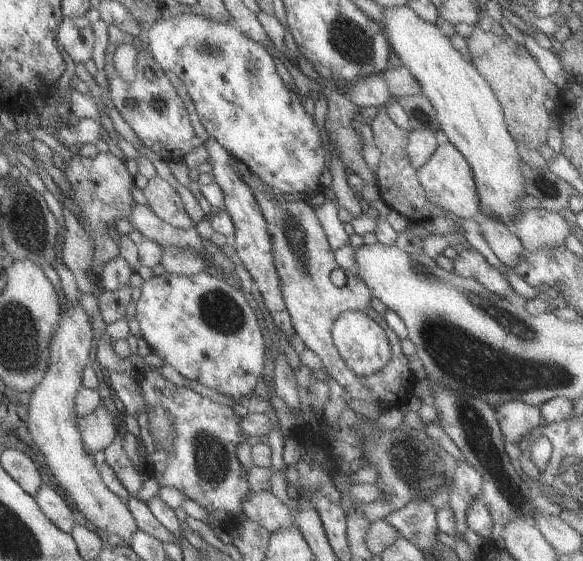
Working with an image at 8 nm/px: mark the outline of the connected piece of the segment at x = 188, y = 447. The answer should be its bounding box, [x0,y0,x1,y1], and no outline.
[136,366,249,526]

